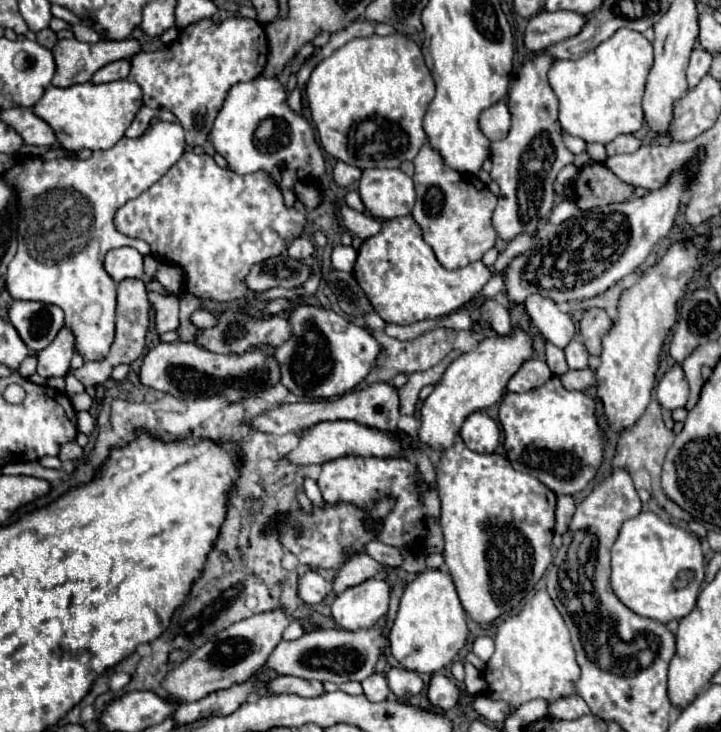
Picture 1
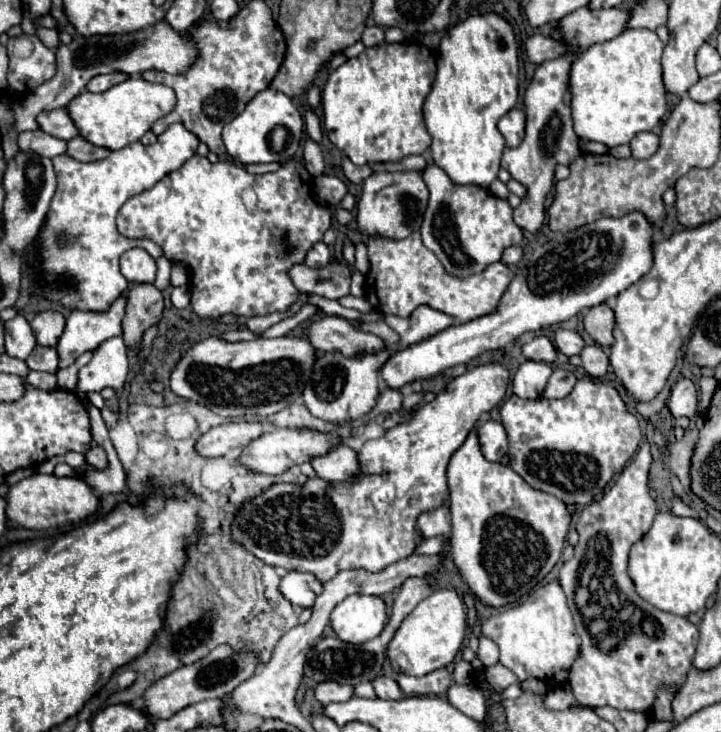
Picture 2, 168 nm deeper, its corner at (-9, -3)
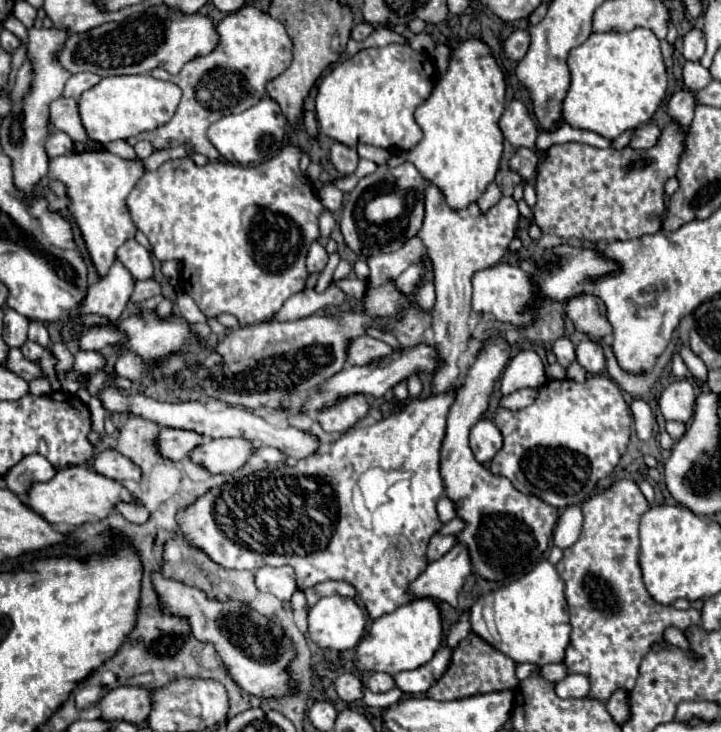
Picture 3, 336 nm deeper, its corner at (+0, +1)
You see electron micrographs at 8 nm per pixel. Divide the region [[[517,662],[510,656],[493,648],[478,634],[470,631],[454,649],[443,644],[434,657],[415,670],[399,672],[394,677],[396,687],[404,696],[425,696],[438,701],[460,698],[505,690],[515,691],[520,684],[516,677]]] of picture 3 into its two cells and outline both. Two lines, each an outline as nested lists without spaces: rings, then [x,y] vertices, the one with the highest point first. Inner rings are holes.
[[[470,631],[466,638],[452,649],[450,663],[442,677],[425,692],[425,697],[438,701],[451,701],[460,698],[475,696],[476,694],[487,694],[505,690],[515,691],[520,684],[516,677],[517,662],[510,656],[493,648],[485,642],[478,634]]]
[[[441,645],[434,657],[426,664],[393,676],[396,687],[404,696],[424,696],[425,692],[446,672],[451,654],[452,649],[449,646]]]

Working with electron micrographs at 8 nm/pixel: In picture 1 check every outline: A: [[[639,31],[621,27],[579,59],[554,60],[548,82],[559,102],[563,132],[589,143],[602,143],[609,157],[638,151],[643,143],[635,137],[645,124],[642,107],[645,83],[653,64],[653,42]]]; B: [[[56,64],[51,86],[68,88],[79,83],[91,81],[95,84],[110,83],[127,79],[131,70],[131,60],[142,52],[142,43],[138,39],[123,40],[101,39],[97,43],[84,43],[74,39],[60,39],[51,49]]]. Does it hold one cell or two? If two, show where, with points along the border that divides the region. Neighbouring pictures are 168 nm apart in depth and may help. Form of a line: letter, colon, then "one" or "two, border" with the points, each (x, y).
A: two, border (634, 134), (620, 134), (605, 145)
B: two, border (130, 60), (122, 58), (104, 64), (91, 77), (91, 80)

